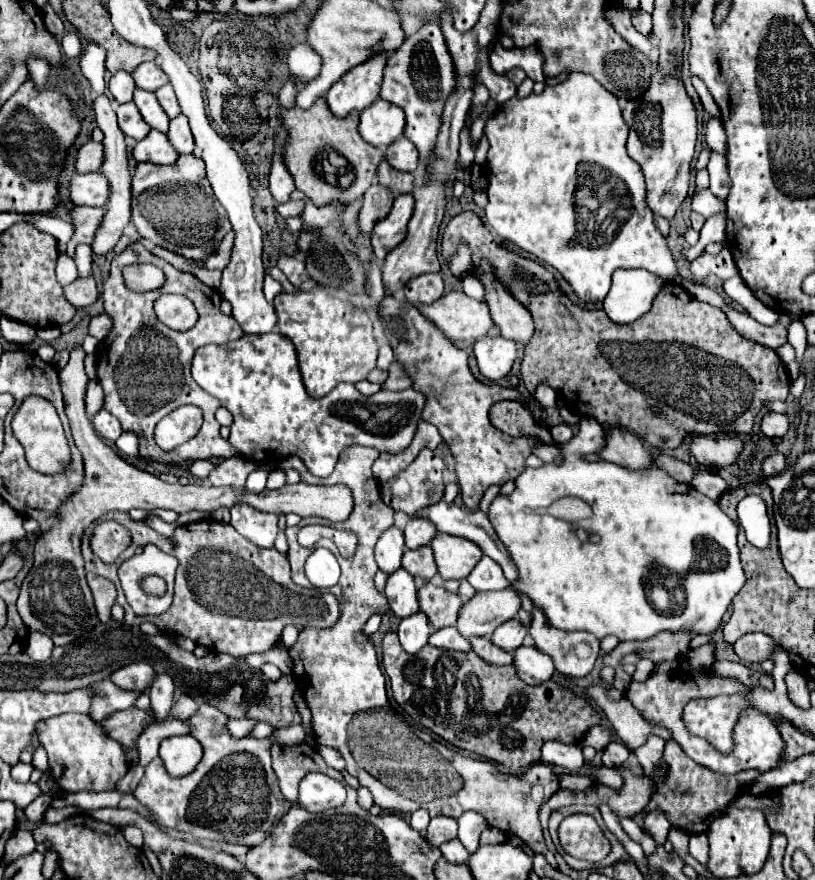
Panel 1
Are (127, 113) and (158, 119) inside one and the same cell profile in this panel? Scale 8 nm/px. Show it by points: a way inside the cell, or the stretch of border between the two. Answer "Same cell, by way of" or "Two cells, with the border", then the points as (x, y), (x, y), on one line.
Two cells, with the border (133, 101), (136, 103), (136, 106), (138, 107), (140, 114), (142, 114), (142, 116), (144, 117), (144, 120), (153, 129)

